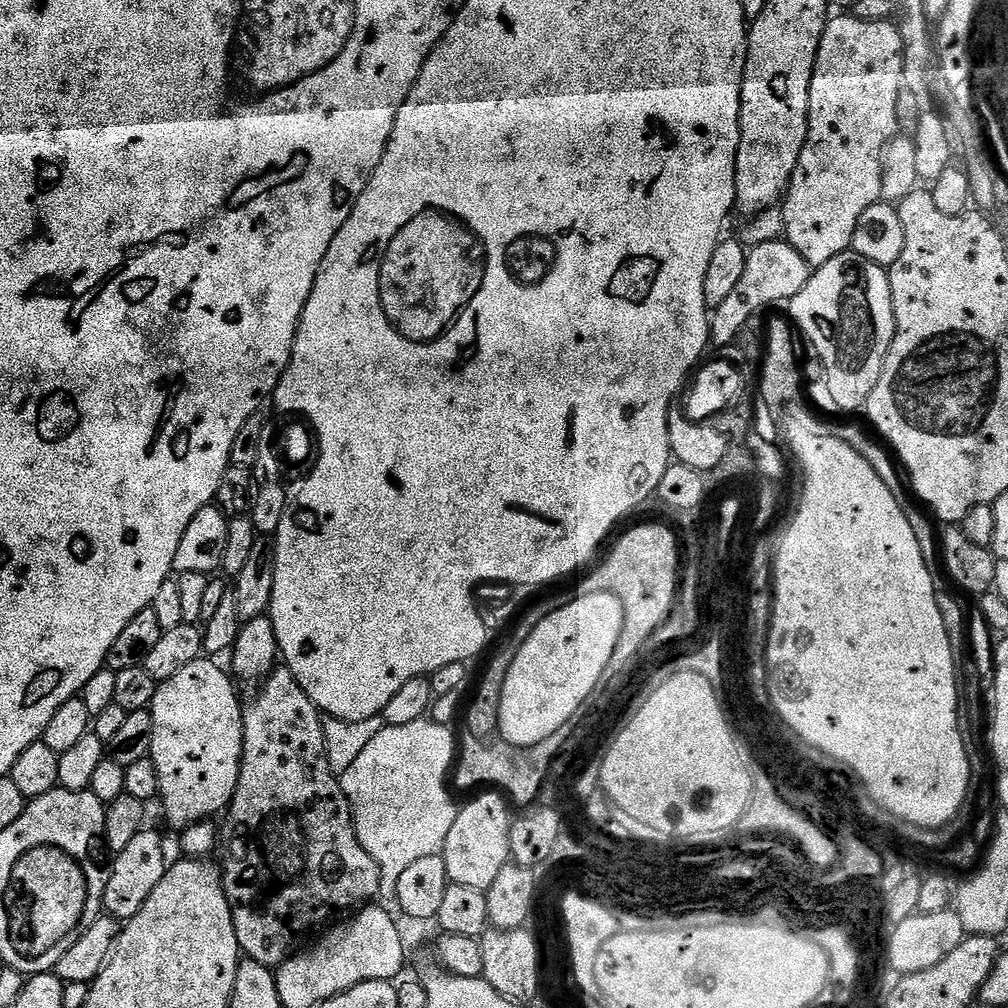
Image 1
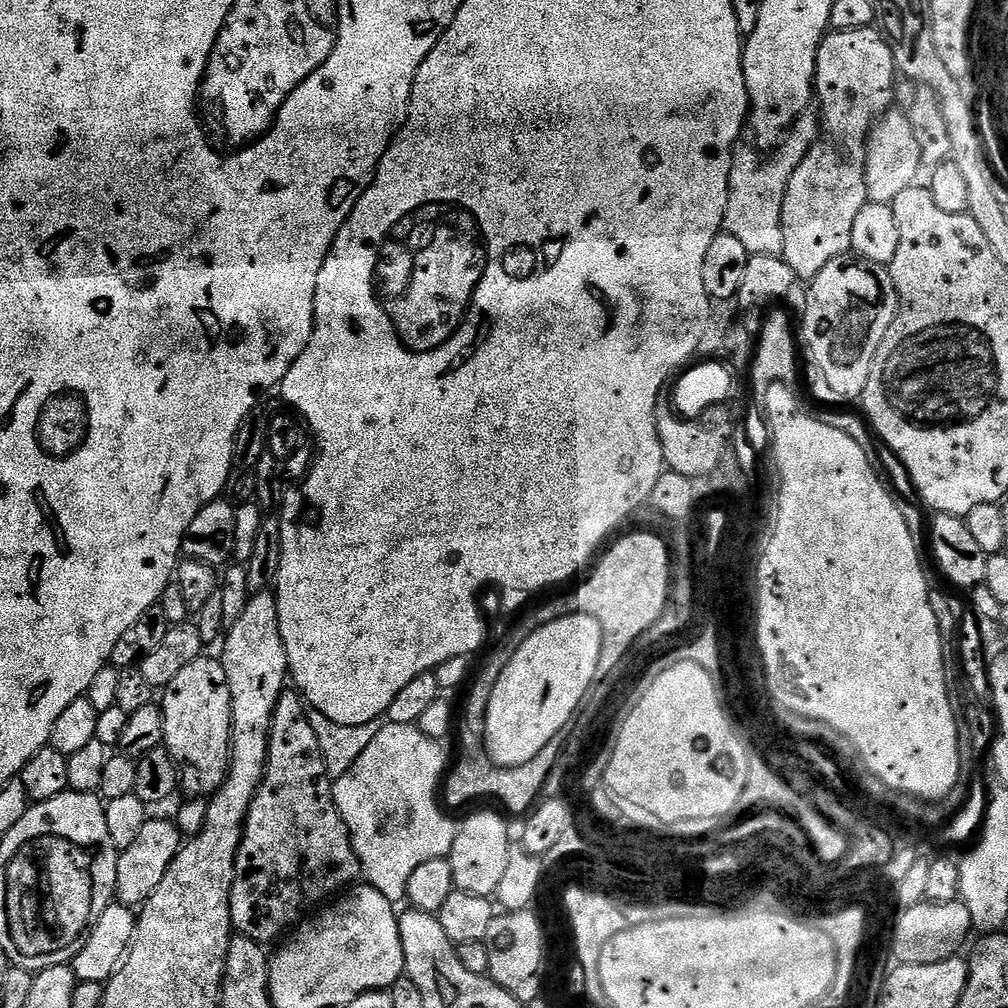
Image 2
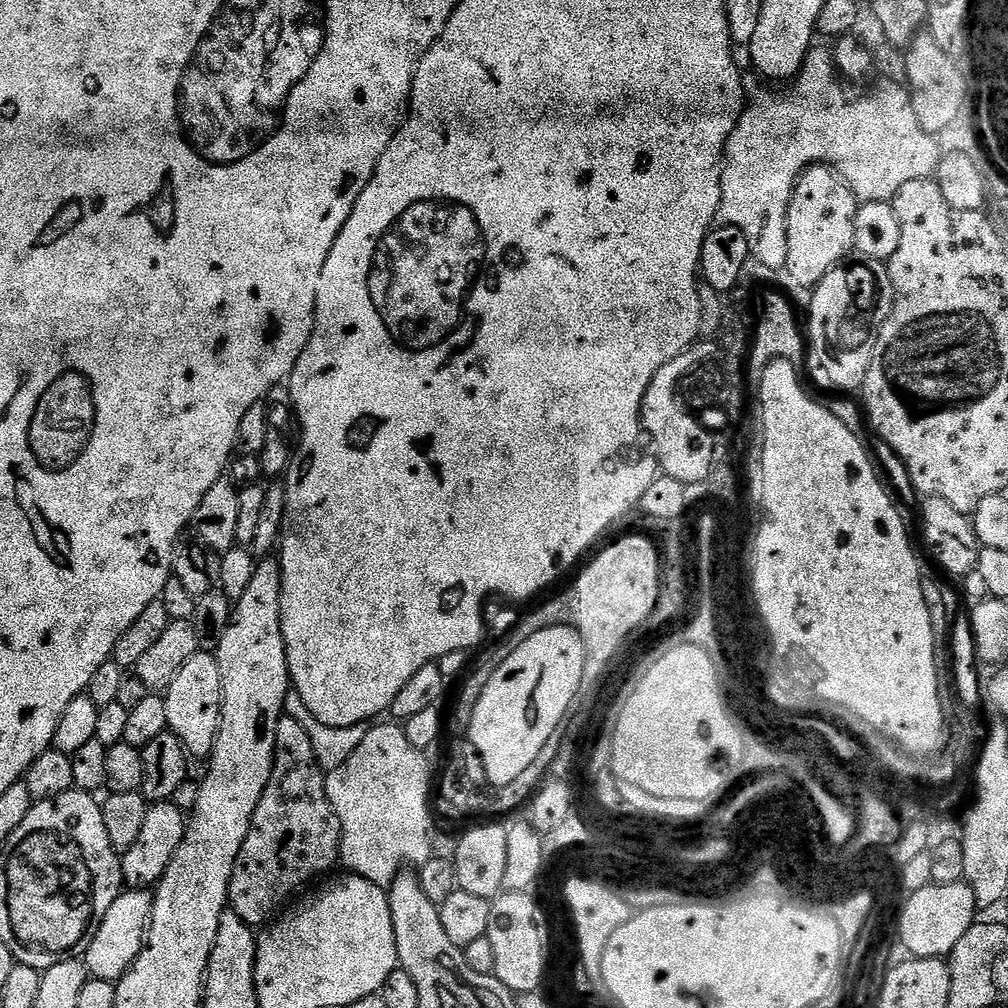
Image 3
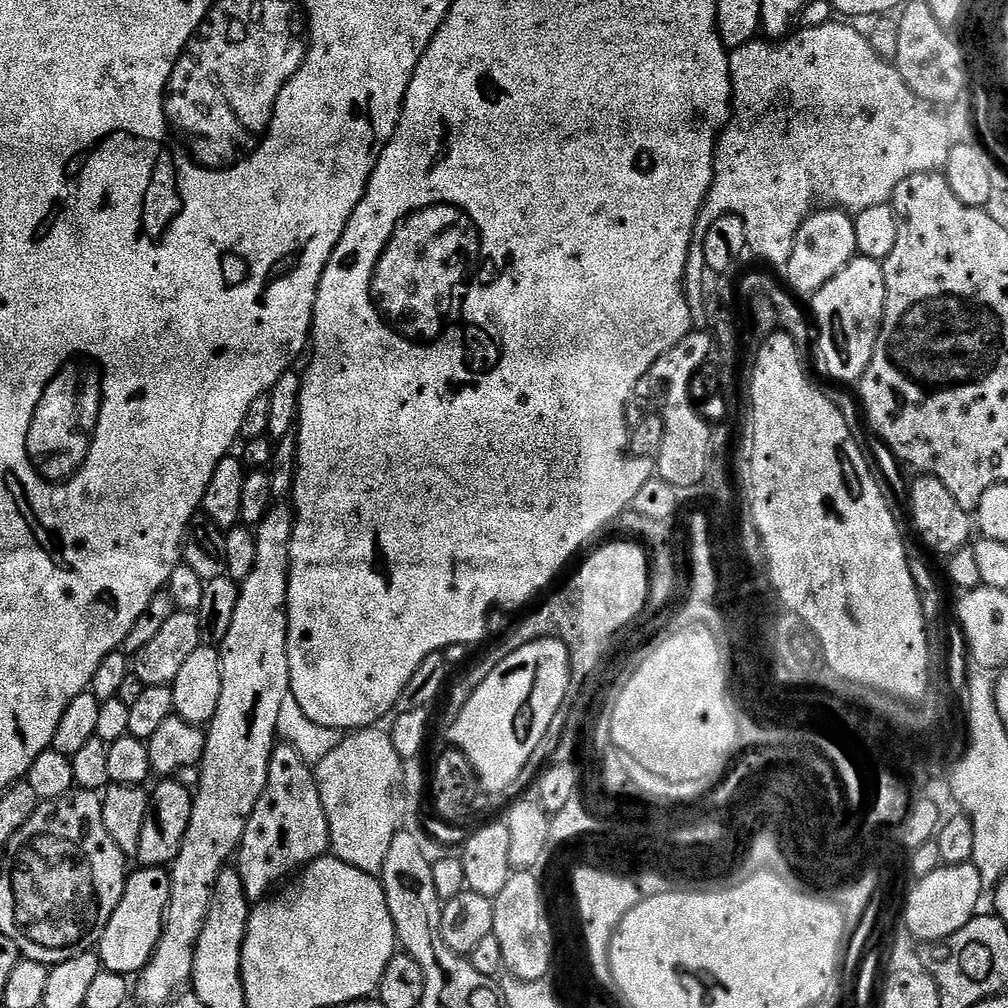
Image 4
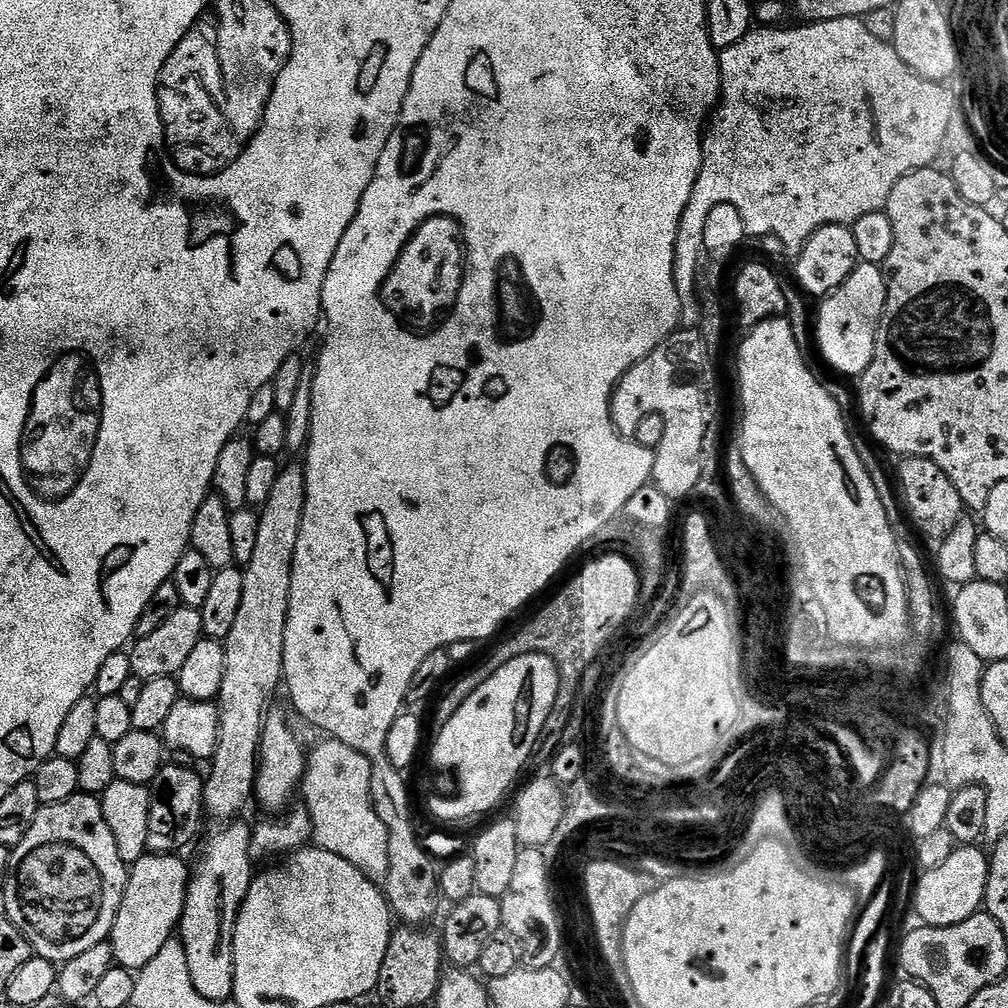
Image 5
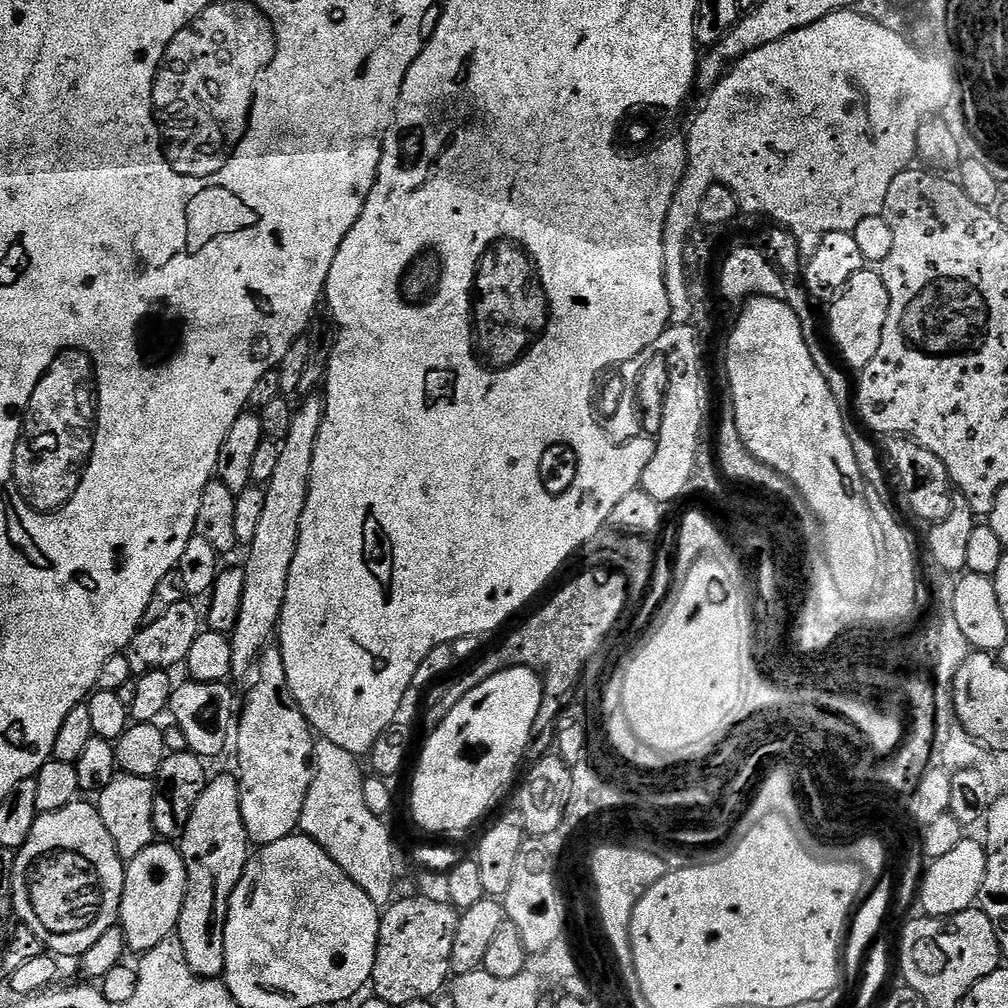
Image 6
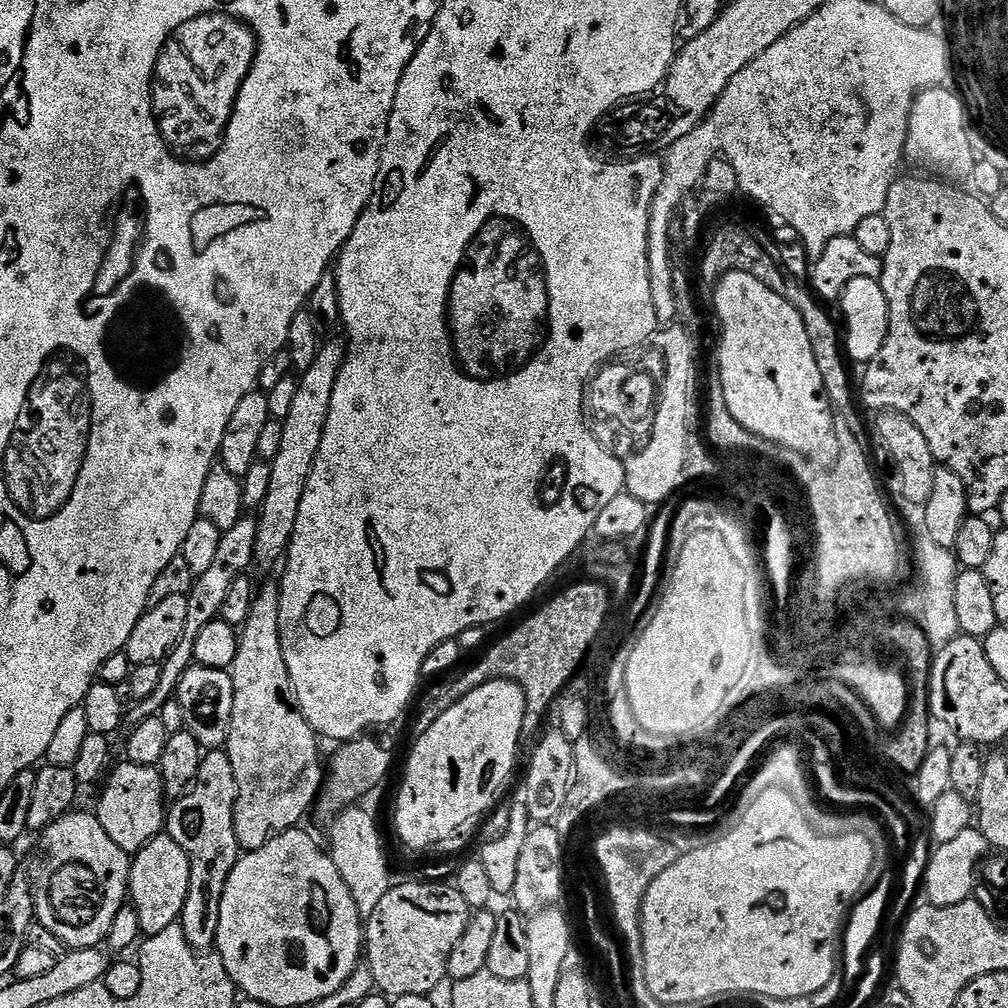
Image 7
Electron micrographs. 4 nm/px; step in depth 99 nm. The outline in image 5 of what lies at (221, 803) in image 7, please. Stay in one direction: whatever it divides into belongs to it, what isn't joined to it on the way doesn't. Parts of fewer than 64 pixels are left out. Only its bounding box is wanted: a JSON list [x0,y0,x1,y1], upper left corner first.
[178,822,254,999]

